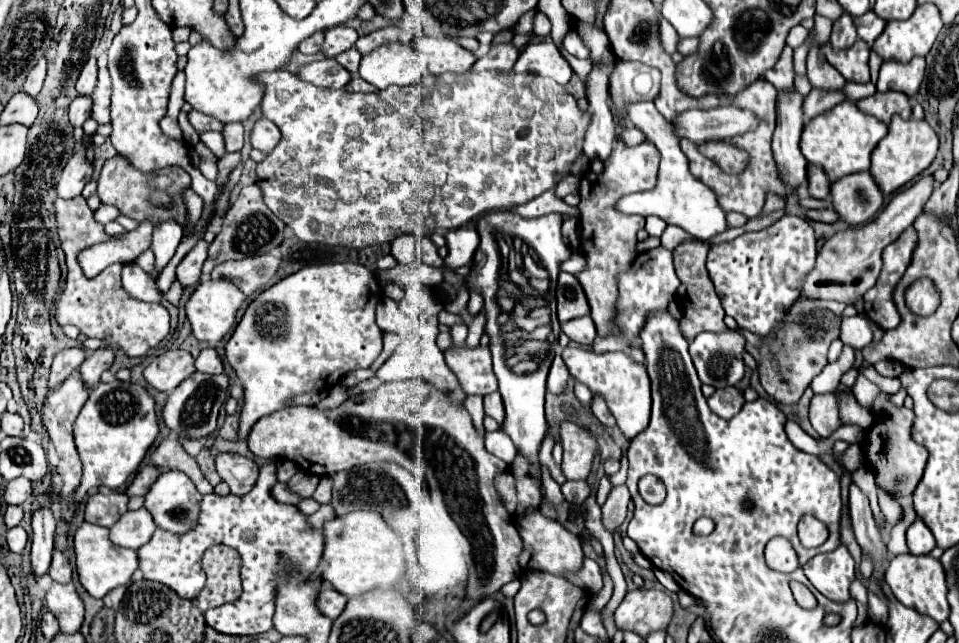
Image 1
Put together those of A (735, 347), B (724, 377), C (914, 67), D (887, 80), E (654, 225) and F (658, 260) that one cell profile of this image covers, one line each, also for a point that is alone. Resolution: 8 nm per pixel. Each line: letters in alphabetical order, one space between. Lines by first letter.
A B
C D
E
F

